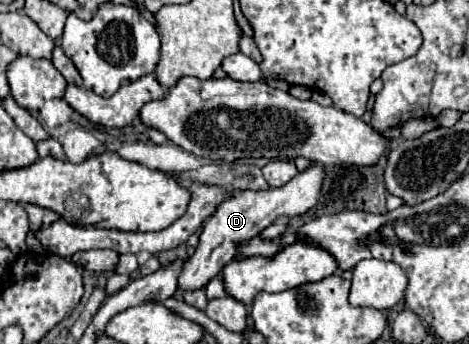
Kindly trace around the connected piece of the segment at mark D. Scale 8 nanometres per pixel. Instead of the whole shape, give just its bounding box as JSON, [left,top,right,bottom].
[179,165,329,291]

